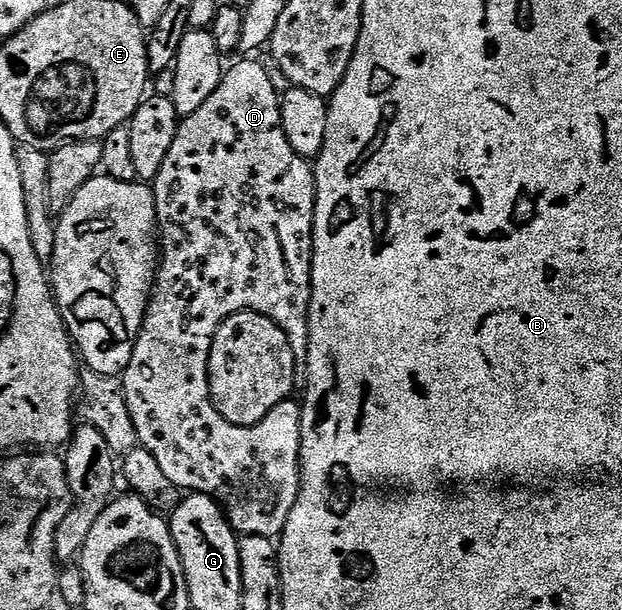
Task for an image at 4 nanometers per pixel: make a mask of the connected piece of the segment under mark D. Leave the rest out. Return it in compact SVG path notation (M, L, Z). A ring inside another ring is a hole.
M241 61L233 70L226 72L222 76L219 87L211 95L211 99L207 99L207 103L203 103L203 107L199 107L199 111L195 111L190 117L184 118L178 124L177 134L175 135L175 143L171 143L171 151L167 151L167 159L163 159L163 167L159 171L159 175L151 183L153 191L153 198L157 204L157 228L159 230L159 268L157 270L157 279L153 287L153 292L149 298L149 307L145 311L145 321L141 325L141 333L137 336L137 342L133 348L131 355L131 363L125 368L123 374L123 394L125 396L126 406L129 408L131 419L134 421L135 431L137 432L137 439L140 448L150 452L151 455L159 461L159 466L163 467L164 474L171 479L171 483L177 485L181 491L192 491L193 493L205 493L208 497L213 498L218 505L221 506L226 517L229 518L229 524L233 526L234 530L241 535L259 535L260 537L271 537L274 539L280 538L281 533L285 530L285 524L289 522L291 511L297 502L297 496L301 490L301 409L298 406L286 404L284 407L278 408L275 413L275 419L268 422L267 427L245 428L243 426L236 426L234 423L229 423L216 410L215 403L212 401L209 394L209 356L212 351L213 337L216 335L217 329L229 316L235 315L237 312L259 312L265 316L269 316L271 320L277 321L281 326L301 325L304 326L307 321L307 314L309 312L309 304L313 298L313 224L315 223L315 211L317 210L317 178L315 176L315 169L306 158L300 157L295 151L295 147L291 147L291 143L287 139L287 135L283 131L283 123L281 122L281 98L282 94L277 93L277 89L273 86L273 81L269 78L269 73L257 61Z

